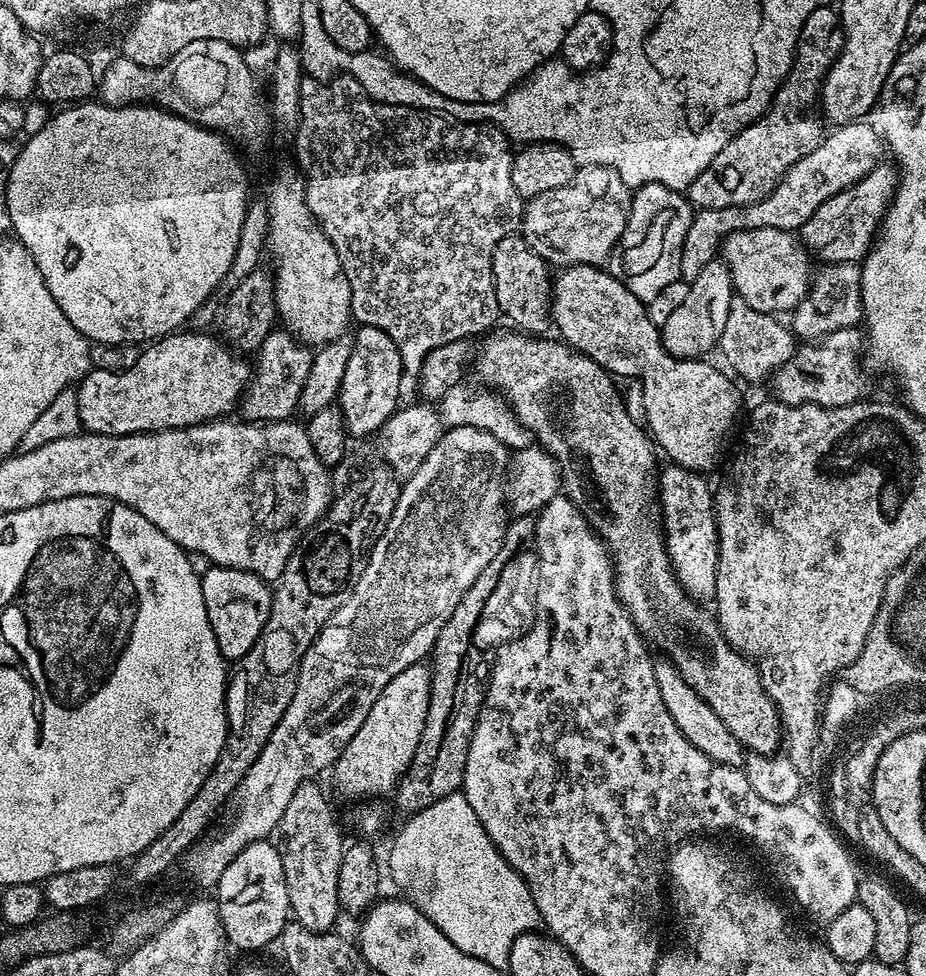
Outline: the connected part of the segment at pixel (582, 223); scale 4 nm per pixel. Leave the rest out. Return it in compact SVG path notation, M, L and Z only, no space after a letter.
M585 164L577 167L574 178L558 190L546 190L524 205L522 235L541 261L569 266L603 265L626 230L632 192L613 168Z

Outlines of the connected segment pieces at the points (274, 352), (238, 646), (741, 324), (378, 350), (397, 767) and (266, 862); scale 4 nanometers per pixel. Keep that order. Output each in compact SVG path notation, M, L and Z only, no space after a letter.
M273 330L262 342L254 356L254 371L244 395L240 397L238 412L245 421L257 424L274 424L278 420L291 421L300 408L302 386L306 386L306 374L310 374L313 349L299 341L287 330Z
M219 566L209 567L208 572L200 577L200 585L218 650L225 661L240 660L244 655L245 659L259 645L260 635L272 615L273 589L252 572Z
M733 295L728 327L721 334L719 351L733 370L748 382L767 381L773 372L791 358L796 349L796 338L791 329L771 313L754 310L741 296Z
M357 327L352 342L350 362L346 362L346 374L342 374L342 386L338 407L349 437L379 433L380 427L396 411L400 400L400 376L405 375L398 354L398 346L385 332L377 328Z
M427 663L411 664L402 670L402 674L394 674L390 682L380 689L380 696L370 706L370 714L366 714L366 722L358 726L358 734L350 738L350 742L340 751L340 757L332 765L331 775L336 775L336 788L348 800L364 800L367 796L384 796L393 791L400 783L401 776L410 766L414 754L418 750L418 742L422 738L422 726L426 726L426 710L430 706L430 682L432 669Z
M259 840L242 850L230 866L222 874L222 878L214 889L214 901L217 912L221 918L221 926L224 928L224 939L233 949L241 948L244 952L252 952L255 948L264 948L268 943L279 941L284 925L289 923L290 909L288 907L288 895L286 894L286 870L282 870L282 858L280 849L268 840Z

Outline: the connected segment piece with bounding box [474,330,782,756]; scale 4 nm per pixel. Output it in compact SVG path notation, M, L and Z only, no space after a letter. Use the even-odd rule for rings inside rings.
M519 330L500 331L493 331L481 348L479 345L474 356L476 376L485 384L481 384L485 389L495 390L503 397L517 422L558 463L563 495L571 500L584 515L584 521L591 526L592 531L608 545L616 577L616 595L635 622L640 635L664 651L661 653L672 661L682 678L690 682L694 690L698 690L706 706L710 706L710 710L722 718L726 730L730 730L730 734L734 734L734 738L738 738L738 742L749 753L757 756L779 753L782 748L780 712L776 709L776 703L766 694L760 671L743 652L737 652L728 643L724 629L709 609L707 612L704 608L696 608L697 601L684 591L672 570L661 525L652 524L648 517L648 511L654 508L654 489L658 484L654 475L657 471L658 452L652 436L642 427L641 421L636 421L628 413L628 408L616 389L614 376L598 362L559 339L537 338Z

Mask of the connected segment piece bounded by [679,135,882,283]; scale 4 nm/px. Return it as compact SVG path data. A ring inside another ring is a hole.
M829 135L823 141L819 148L810 150L810 154L806 154L798 162L794 162L794 166L787 171L776 184L771 194L764 196L758 203L744 204L742 207L722 207L720 210L713 208L699 209L694 215L689 230L687 230L686 239L683 242L682 258L679 259L679 270L681 279L692 283L702 268L708 262L714 260L723 245L724 238L730 233L737 232L739 229L782 229L784 231L799 231L806 220L814 214L822 206L827 199L841 193L842 190L852 188L858 181L866 176L870 170L874 170L876 165L881 163L882 156L876 148L848 148L848 144L840 136Z

